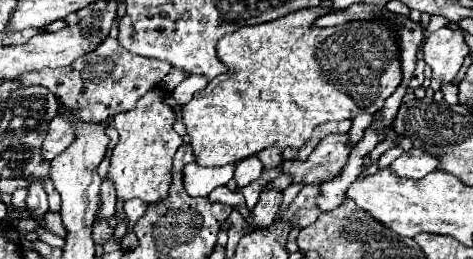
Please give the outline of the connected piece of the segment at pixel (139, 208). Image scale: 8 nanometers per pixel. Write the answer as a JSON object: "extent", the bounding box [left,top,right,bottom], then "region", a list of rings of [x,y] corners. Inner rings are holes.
{"extent":[124,198,147,231],"region":[[[133,198],[127,200],[124,204],[124,211],[129,218],[129,224],[127,226],[127,231],[133,231],[134,224],[146,211],[147,204],[141,201],[139,198]]]}

